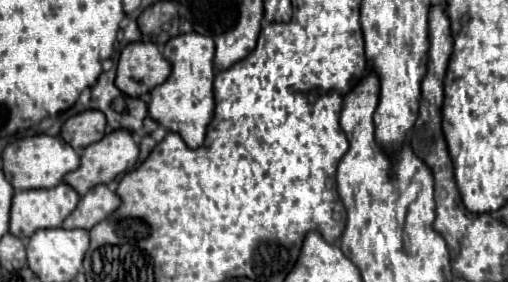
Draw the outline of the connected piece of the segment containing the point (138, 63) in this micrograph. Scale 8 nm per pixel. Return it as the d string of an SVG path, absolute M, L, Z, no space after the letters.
M150 40L130 42L118 60L116 86L128 96L142 96L162 84L172 72L170 62Z

